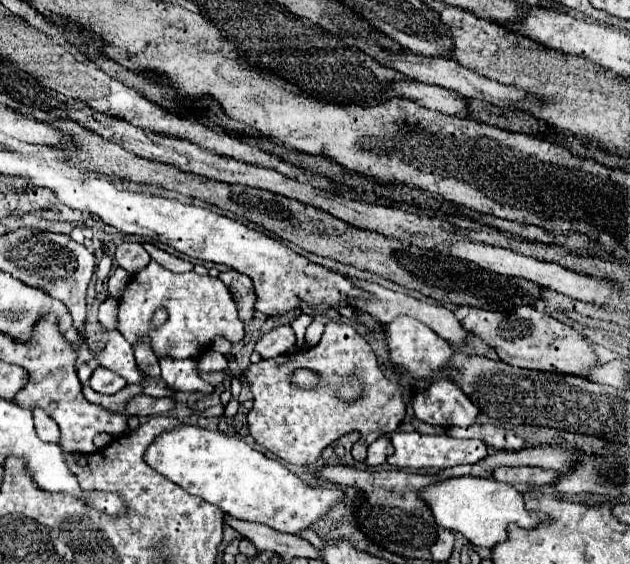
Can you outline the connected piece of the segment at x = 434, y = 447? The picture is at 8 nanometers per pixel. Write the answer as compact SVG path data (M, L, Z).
M397 431L391 435L391 441L395 447L395 453L387 459L387 463L393 467L447 469L447 467L455 467L455 465L463 465L463 463L477 463L487 455L485 443L481 443L477 439L455 439L449 435L421 435L417 431L413 431L413 433Z

